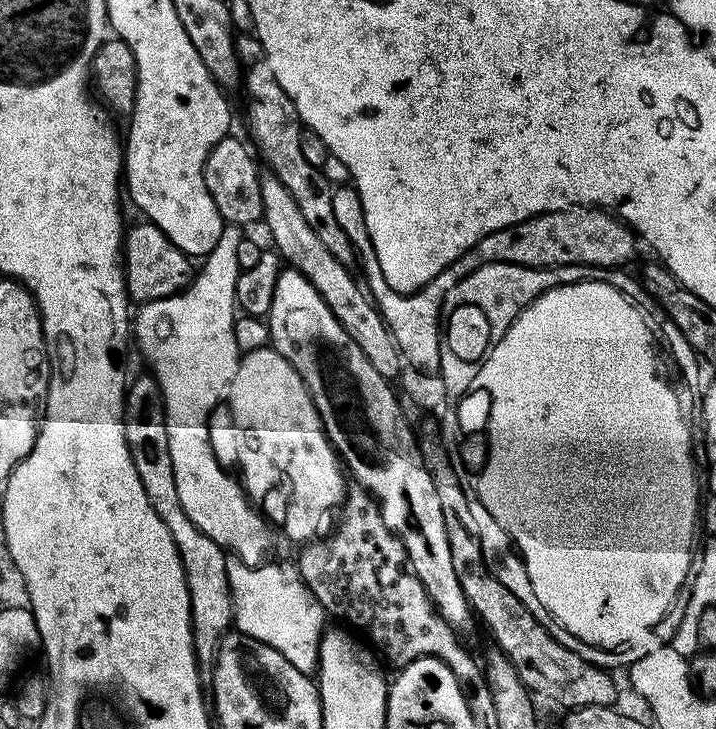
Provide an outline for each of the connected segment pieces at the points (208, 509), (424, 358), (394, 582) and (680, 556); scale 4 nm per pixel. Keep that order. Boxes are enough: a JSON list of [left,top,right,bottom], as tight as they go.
[[134,223,270,565],[332,186,637,376],[296,486,482,689],[476,282,697,648]]

